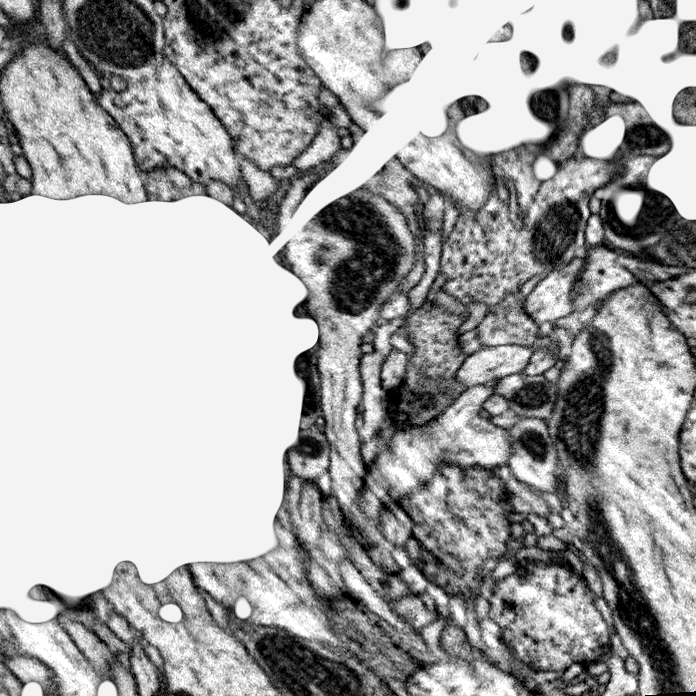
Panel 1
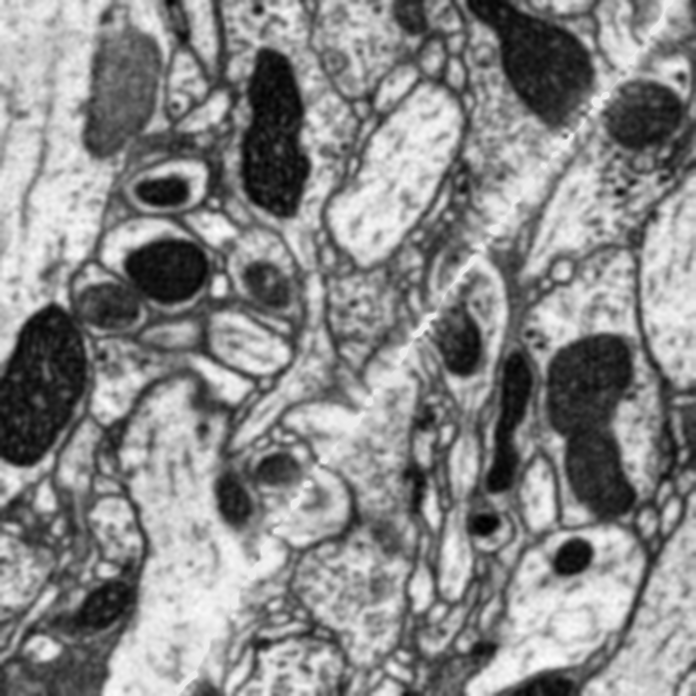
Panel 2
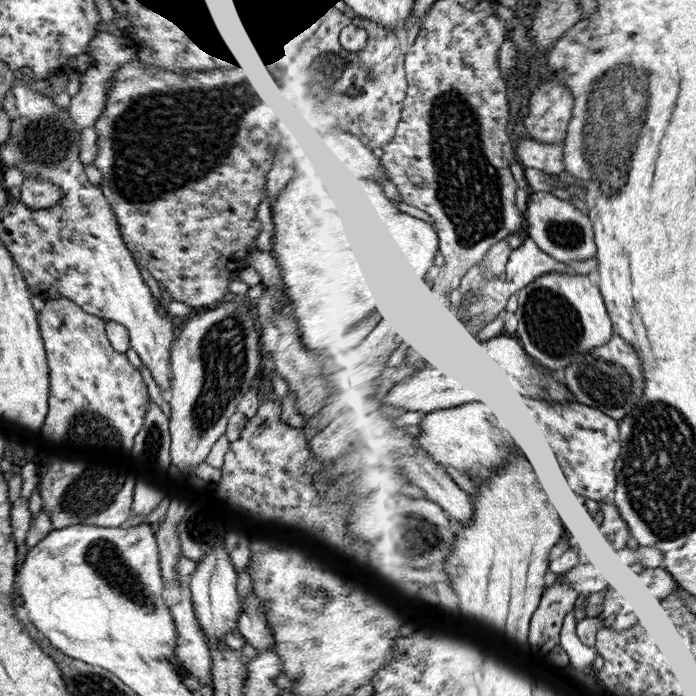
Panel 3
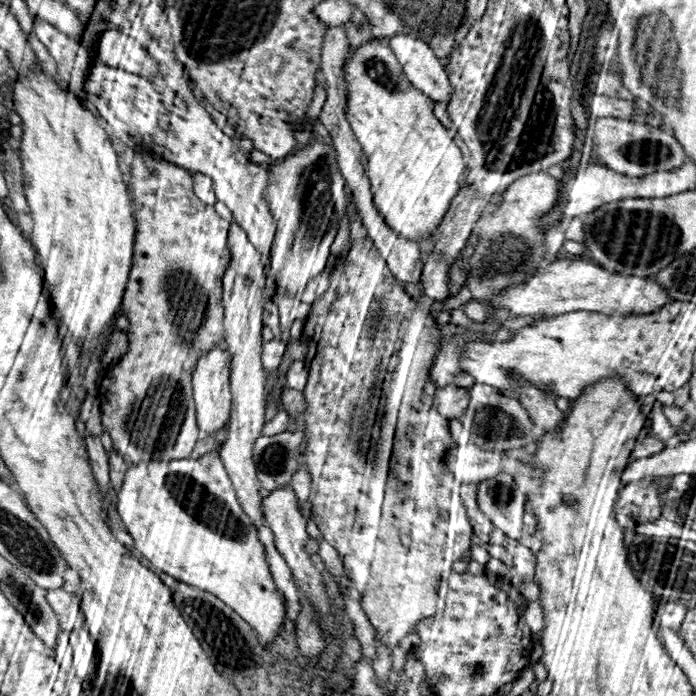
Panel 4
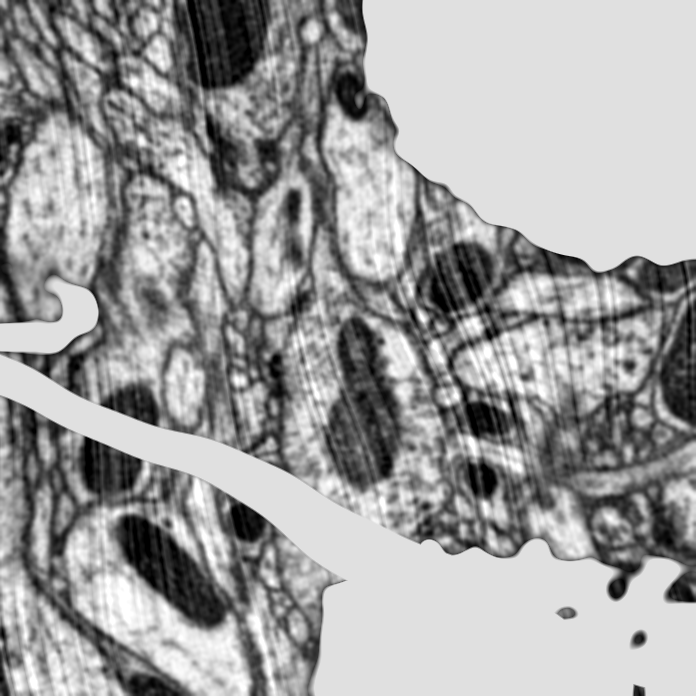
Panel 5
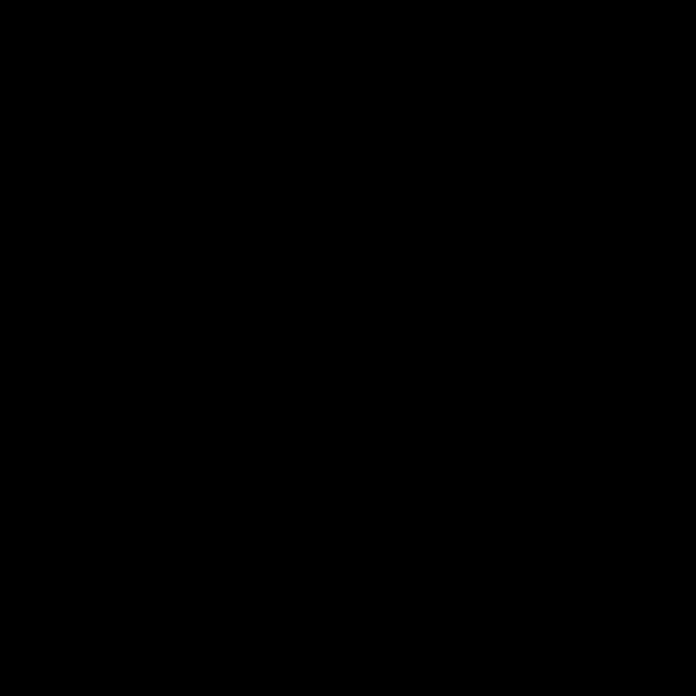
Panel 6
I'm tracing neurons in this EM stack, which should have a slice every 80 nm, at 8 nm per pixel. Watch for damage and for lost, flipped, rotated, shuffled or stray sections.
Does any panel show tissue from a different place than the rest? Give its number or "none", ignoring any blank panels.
none

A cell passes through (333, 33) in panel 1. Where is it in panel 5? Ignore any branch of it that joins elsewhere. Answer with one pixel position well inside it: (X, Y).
(373, 202)

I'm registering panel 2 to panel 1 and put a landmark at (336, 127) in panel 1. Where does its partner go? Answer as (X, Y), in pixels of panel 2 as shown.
(452, 201)

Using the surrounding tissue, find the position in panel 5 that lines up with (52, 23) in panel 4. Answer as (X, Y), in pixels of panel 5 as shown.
(69, 42)

